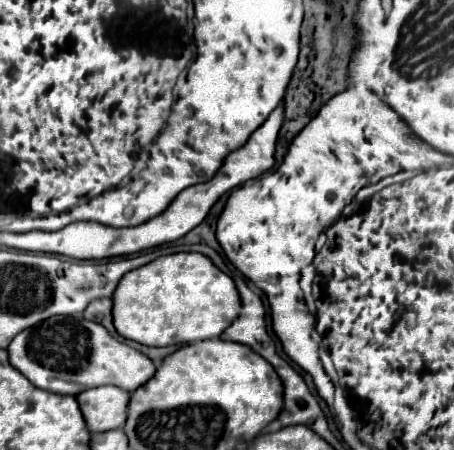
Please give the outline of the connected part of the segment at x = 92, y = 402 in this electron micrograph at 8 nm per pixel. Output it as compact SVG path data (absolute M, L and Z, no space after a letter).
M96 387L76 395L82 417L90 433L108 431L124 425L128 393L118 387Z

